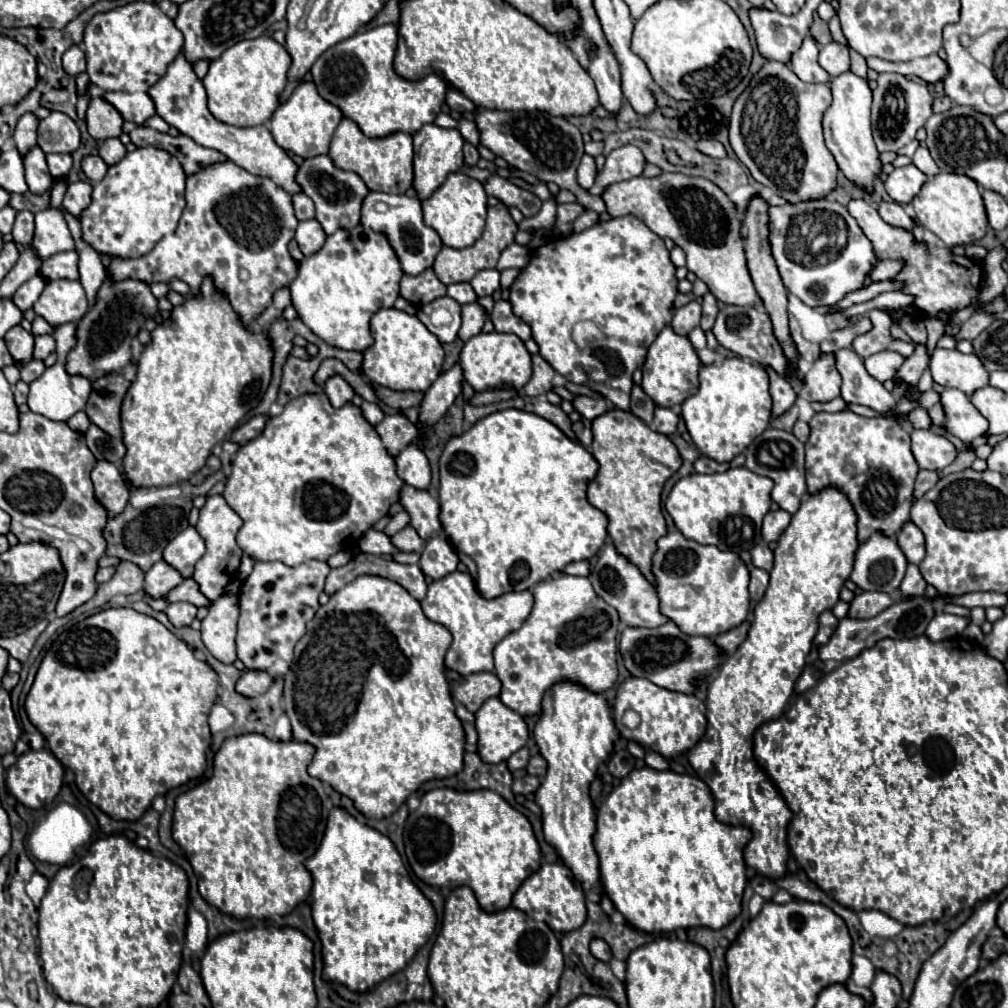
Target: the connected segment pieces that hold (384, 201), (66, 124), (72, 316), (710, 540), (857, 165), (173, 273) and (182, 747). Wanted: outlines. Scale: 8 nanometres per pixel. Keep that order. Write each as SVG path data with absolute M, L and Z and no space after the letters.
M369 192L361 206L361 224L375 232L387 234L389 244L393 246L395 254L401 260L403 272L411 276L423 272L425 268L431 268L437 252L443 246L437 232L433 232L433 228L429 228L423 222L421 200L405 196L405 194L399 196L399 194L385 194L385 192Z
M51 112L39 122L37 144L45 154L49 152L75 152L79 148L79 128L63 112Z
M49 280L39 300L33 304L35 314L43 316L51 326L77 322L87 312L83 302L83 286L77 280Z
M745 466L729 468L723 474L693 472L673 486L665 508L685 538L717 546L719 550L741 552L763 542L761 522L771 506L771 488L773 482L769 478L755 474Z
M845 72L831 82L833 102L827 108L823 116L823 132L825 132L825 144L835 156L835 162L839 170L855 184L871 190L873 178L879 176L881 164L879 164L879 152L873 142L871 132L871 88L867 86L867 80L855 76L853 72Z
M231 160L209 164L195 174L187 176L187 206L181 214L179 226L175 230L175 238L163 238L155 244L155 248L141 258L111 258L107 268L113 284L135 278L143 282L169 282L171 278L179 278L191 286L193 292L199 290L201 280L211 276L215 280L215 288L225 292L235 312L241 316L245 324L251 324L255 316L263 312L271 304L273 292L281 286L289 286L297 276L297 262L289 256L287 244L295 236L295 228L299 220L293 212L293 200L289 192L281 186L273 184L269 178L253 176L233 164Z
M107 608L107 610L101 610L101 612L81 620L79 624L71 626L69 630L65 630L57 636L57 640L51 644L51 648L47 650L47 654L37 670L35 682L25 700L25 710L27 710L27 716L33 722L33 726L45 736L49 750L61 760L63 766L67 766L75 772L75 782L77 782L79 790L87 796L89 802L99 806L105 814L109 814L115 820L137 820L145 814L145 810L151 806L151 800L157 794L165 794L167 790L181 786L187 780L193 780L205 772L205 768L207 768L205 750L207 750L209 738L211 738L211 730L207 726L207 716L209 716L211 706L217 700L217 684L219 684L217 672L213 672L213 668L209 668L203 660L197 660L193 650L181 638L173 636L173 632L169 632L159 620L139 614L133 608Z

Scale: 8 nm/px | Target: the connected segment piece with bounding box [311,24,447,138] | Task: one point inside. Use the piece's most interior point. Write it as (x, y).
(357, 75)

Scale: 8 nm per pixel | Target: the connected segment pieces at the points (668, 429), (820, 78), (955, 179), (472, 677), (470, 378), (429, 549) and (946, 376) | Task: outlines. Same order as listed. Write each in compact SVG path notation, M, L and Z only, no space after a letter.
M663 406L655 408L653 428L659 434L673 434L673 432L677 432L677 422L679 422L679 416L671 408L663 408Z
M807 36L801 44L801 48L791 56L791 70L803 80L803 82L829 82L829 74L817 64L817 52L819 44L813 36Z
M937 174L931 180L927 180L921 188L921 192L911 202L915 208L915 216L931 230L947 248L953 246L967 246L977 240L981 240L987 232L987 214L983 206L983 198L977 190L977 184L969 176L961 174Z
M493 672L469 674L453 686L453 698L465 704L467 710L471 712L477 712L487 698L499 696L499 692L501 692L501 680Z
M491 332L491 334L477 334L471 340L465 342L461 354L459 354L459 362L463 366L463 376L465 380L473 386L475 392L485 392L485 390L493 390L493 388L523 388L529 378L531 378L531 354L527 352L525 344L513 336L513 334L499 334L499 332Z
M435 536L425 544L425 550L421 554L419 566L423 570L425 576L439 580L451 572L457 570L459 558L457 552L453 550L453 546L449 544L449 540L445 536Z
M935 348L931 356L933 380L943 388L957 388L973 396L977 388L989 384L989 372L975 354L961 354L959 350Z

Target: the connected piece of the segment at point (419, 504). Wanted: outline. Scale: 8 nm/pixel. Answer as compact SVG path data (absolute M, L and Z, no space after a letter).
M405 484L399 502L411 514L411 526L417 530L417 534L423 540L429 540L433 534L443 532L441 518L439 518L441 506L427 490L419 490Z

